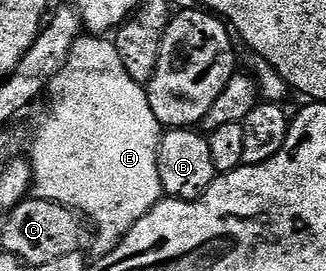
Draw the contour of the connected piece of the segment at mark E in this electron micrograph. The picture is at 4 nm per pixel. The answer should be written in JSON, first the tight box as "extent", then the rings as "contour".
{"extent":[28,36,164,244],"contour":[[[83,36],[76,40],[64,68],[50,83],[49,93],[54,94],[54,103],[34,138],[34,151],[28,154],[33,167],[33,193],[90,217],[106,244],[113,243],[164,197],[158,171],[158,145],[164,127],[152,112],[147,87],[128,76],[120,52],[109,37]]]}

